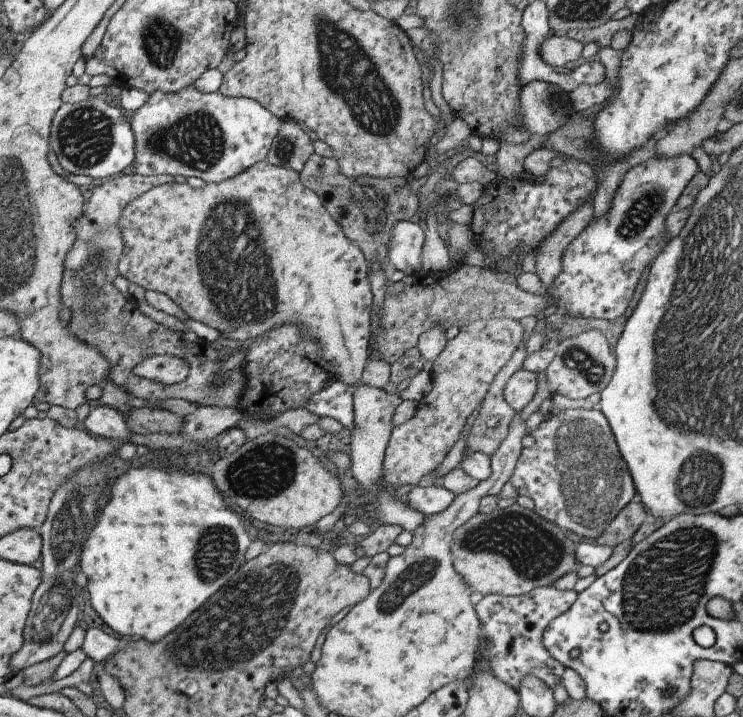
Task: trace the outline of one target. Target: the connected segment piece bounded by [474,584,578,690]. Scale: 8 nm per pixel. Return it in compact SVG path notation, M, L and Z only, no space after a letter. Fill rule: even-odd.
M551 584L534 588L524 595L508 597L490 594L476 597L474 610L480 630L487 636L485 646L489 650L490 672L515 690L526 675L537 678L551 690L560 684L560 676L565 668L543 648L542 632L552 618L571 606L577 595L573 589L558 590Z

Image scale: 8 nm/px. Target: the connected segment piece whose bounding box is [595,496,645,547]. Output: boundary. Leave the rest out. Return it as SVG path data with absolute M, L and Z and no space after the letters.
M635 496L615 515L615 518L612 518L595 540L600 545L617 546L629 540L644 520L645 510Z

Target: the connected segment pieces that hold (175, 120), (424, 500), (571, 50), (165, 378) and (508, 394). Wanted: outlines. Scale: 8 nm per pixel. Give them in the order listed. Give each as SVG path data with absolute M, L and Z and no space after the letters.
M191 85L174 93L153 91L148 94L145 104L134 113L130 121L134 136L134 162L126 171L140 175L195 176L205 183L218 183L234 177L238 172L265 159L283 122L250 98L226 97L217 91L202 93Z
M432 485L429 487L411 487L409 488L406 498L407 504L413 510L419 510L425 516L443 512L447 506L451 506L453 498L457 494L445 490L440 485Z
M565 34L549 36L539 48L539 58L553 68L562 67L567 62L574 62L581 56L583 44L568 38Z
M153 355L144 358L132 369L135 376L167 386L181 382L187 376L188 364L175 356Z
M519 369L505 382L502 395L505 402L514 411L521 411L529 400L531 400L534 392L536 392L535 376L537 376L537 373Z

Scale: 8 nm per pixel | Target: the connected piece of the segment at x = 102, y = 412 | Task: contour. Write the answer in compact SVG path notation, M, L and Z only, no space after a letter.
M109 406L90 407L80 426L95 437L113 438L122 443L131 442L129 436L133 434L127 428L122 414Z

